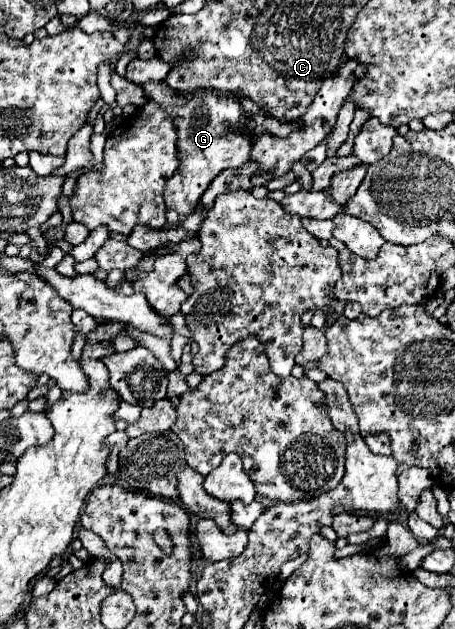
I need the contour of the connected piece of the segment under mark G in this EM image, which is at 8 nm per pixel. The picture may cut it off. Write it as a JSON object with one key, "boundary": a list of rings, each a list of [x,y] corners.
{"boundary":[[[153,81],[149,85],[143,85],[143,89],[149,99],[161,103],[161,107],[165,107],[165,111],[169,111],[177,121],[181,165],[179,171],[165,185],[165,205],[167,209],[177,211],[179,215],[191,215],[193,209],[199,205],[199,199],[205,193],[205,189],[221,171],[241,167],[249,161],[251,141],[241,137],[239,133],[227,131],[223,125],[225,121],[245,121],[245,111],[237,101],[221,99],[213,93],[199,93],[193,99],[185,99],[177,95],[173,89],[169,89],[169,85],[165,85],[163,81]]]}

